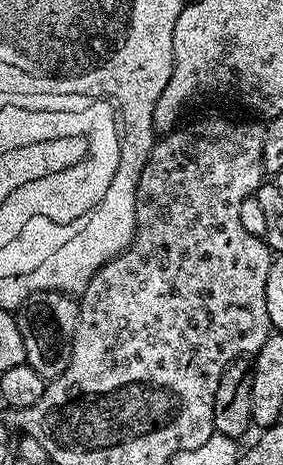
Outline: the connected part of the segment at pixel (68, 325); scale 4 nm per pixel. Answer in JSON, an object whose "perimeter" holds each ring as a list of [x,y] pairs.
{"perimeter":[[[35,293],[21,303],[16,313],[16,322],[26,343],[26,364],[34,367],[34,371],[38,371],[45,382],[62,375],[70,363],[79,310],[75,296],[66,293]]]}

